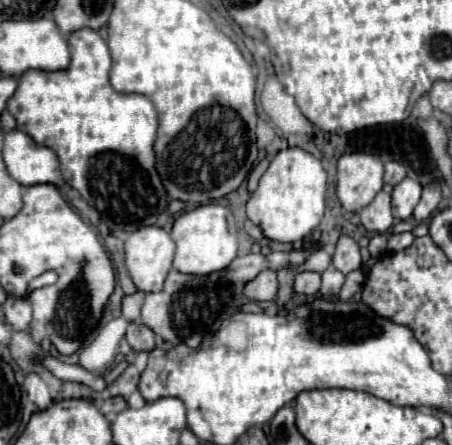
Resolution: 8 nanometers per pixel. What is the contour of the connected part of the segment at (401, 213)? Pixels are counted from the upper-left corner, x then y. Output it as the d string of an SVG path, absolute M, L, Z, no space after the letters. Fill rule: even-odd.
M405 178L393 188L391 198L393 198L393 216L397 220L407 220L407 218L411 218L415 206L419 204L421 184L411 178Z

